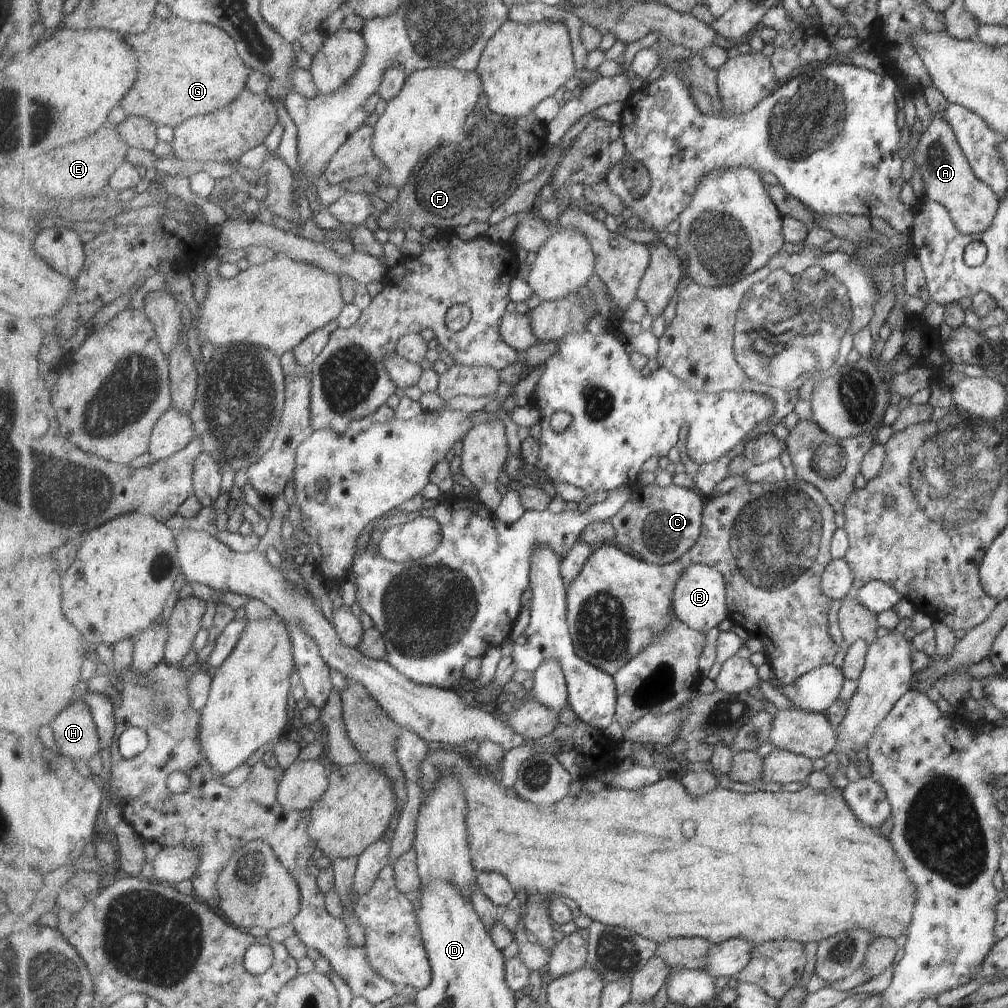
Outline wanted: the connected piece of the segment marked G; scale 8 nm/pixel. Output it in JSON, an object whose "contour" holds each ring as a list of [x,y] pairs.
{"contour":[[[177,15],[169,20],[156,16],[154,20],[147,34],[125,35],[141,62],[139,82],[123,100],[127,116],[147,117],[157,125],[177,128],[187,118],[223,110],[242,95],[252,68],[241,58],[235,39],[226,30]]]}

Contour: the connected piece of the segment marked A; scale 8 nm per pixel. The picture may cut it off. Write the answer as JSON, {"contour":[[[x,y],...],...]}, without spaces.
{"contour":[[[942,118],[927,122],[920,134],[911,160],[923,184],[923,196],[943,206],[957,232],[973,235],[987,230],[996,213],[998,200],[993,191],[971,172],[954,134]]]}

